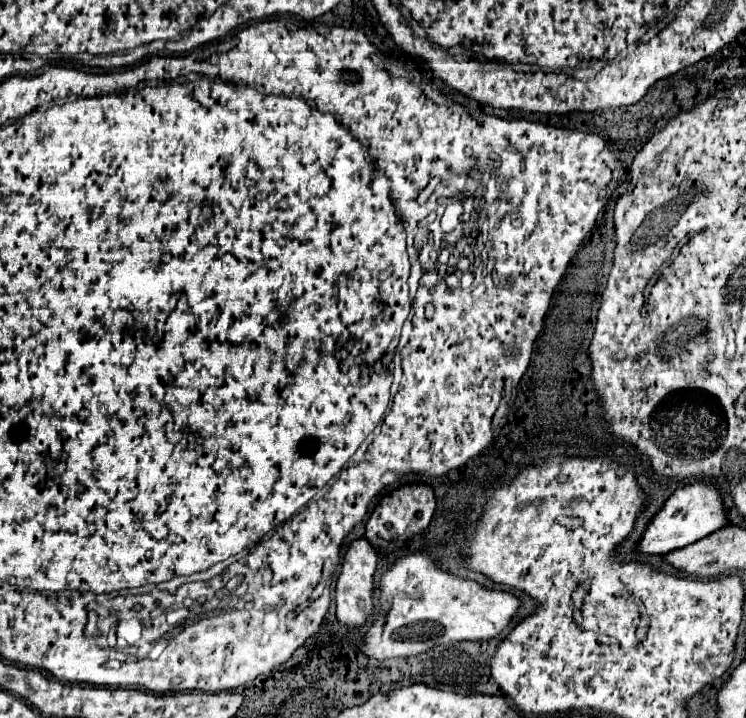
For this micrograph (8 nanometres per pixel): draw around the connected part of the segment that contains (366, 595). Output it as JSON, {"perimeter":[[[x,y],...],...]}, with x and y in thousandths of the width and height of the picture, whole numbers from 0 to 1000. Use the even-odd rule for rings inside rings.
{"perimeter":[[[480,749],[466,758],[461,780],[458,780],[458,794],[450,811],[450,858],[453,866],[466,872],[466,875],[483,875],[488,872],[491,861],[499,852],[499,805],[504,794],[504,766],[499,766],[499,758],[491,749]]]}

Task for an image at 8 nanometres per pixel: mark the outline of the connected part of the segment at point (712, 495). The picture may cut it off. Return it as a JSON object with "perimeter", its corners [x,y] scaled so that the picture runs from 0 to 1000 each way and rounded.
{"perimeter":[[[946,669],[938,671],[928,671],[920,674],[917,680],[909,680],[895,699],[890,702],[890,708],[874,721],[874,727],[869,730],[863,749],[858,752],[855,769],[861,772],[895,772],[901,766],[917,763],[928,755],[936,755],[941,749],[946,749],[949,744],[979,733],[979,724],[973,719],[973,708],[968,699],[968,688],[965,682]]]}

